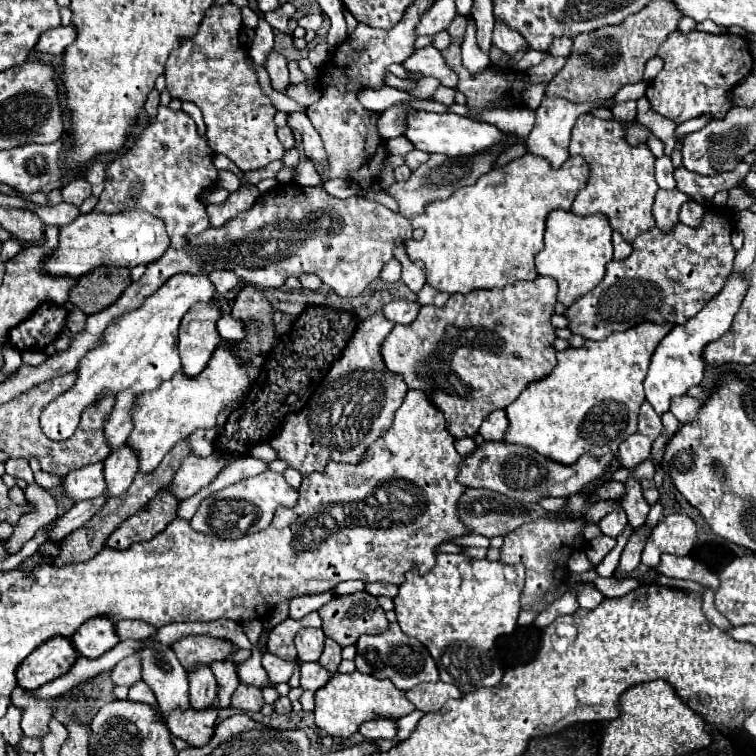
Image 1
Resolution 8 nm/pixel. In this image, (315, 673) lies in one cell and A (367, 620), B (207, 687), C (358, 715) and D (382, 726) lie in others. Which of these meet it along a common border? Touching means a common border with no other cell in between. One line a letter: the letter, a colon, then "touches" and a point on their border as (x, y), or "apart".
A: apart
B: apart
C: touches (323, 684)
D: apart

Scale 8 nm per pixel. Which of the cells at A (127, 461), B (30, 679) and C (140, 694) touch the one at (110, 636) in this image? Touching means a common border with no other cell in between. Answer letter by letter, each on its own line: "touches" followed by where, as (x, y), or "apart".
A: apart
B: touches (75, 647)
C: apart

